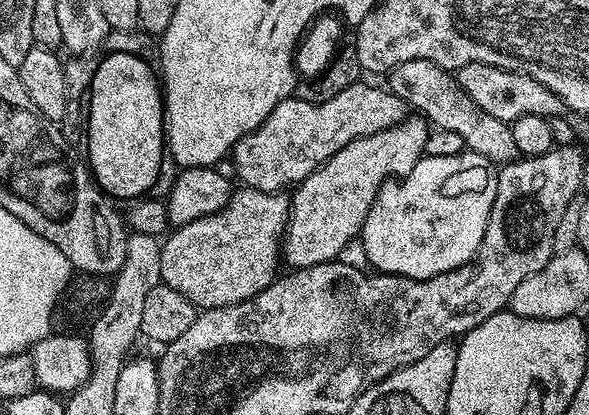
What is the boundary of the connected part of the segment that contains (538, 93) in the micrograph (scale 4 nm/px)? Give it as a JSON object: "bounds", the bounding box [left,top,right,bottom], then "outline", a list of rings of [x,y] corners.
{"bounds":[456,63,567,123],"outline":[[[468,63],[457,69],[456,76],[458,85],[468,95],[468,99],[480,107],[480,111],[488,111],[488,115],[507,123],[524,115],[540,115],[549,119],[567,112],[565,103],[555,93],[522,73],[492,67],[488,63]]]}

